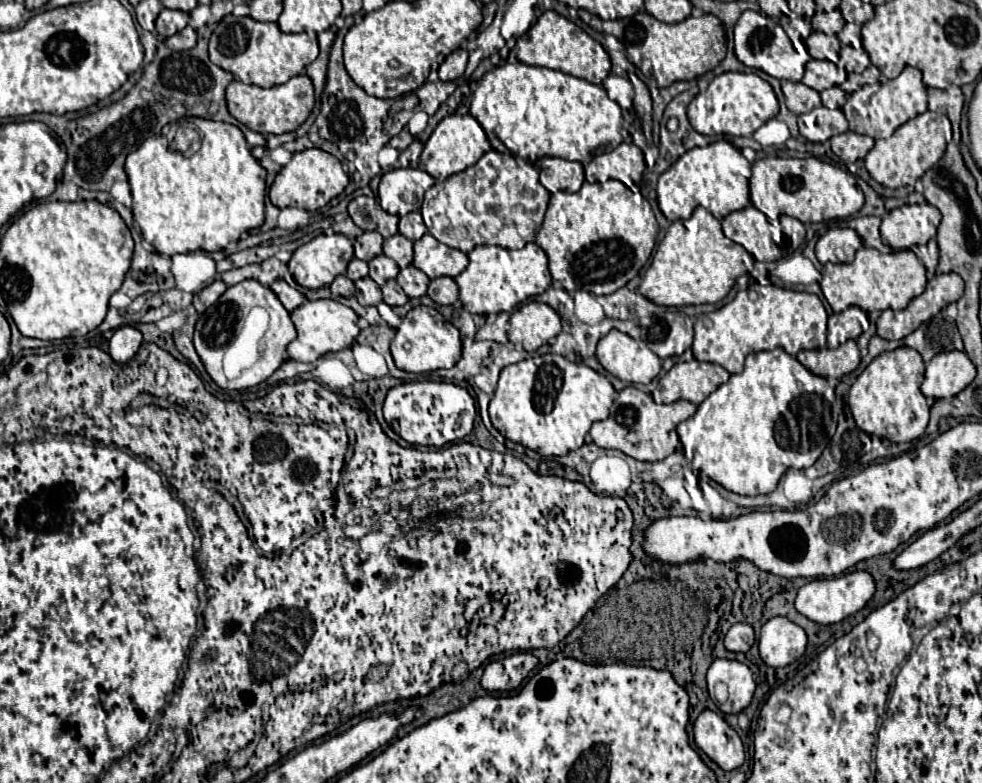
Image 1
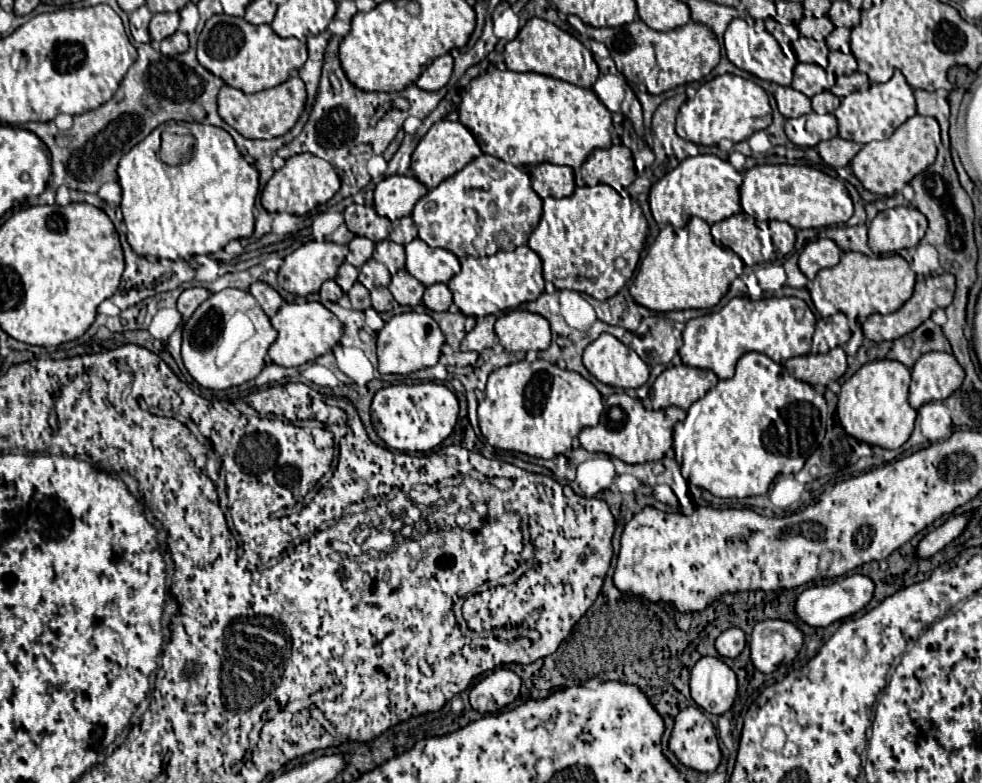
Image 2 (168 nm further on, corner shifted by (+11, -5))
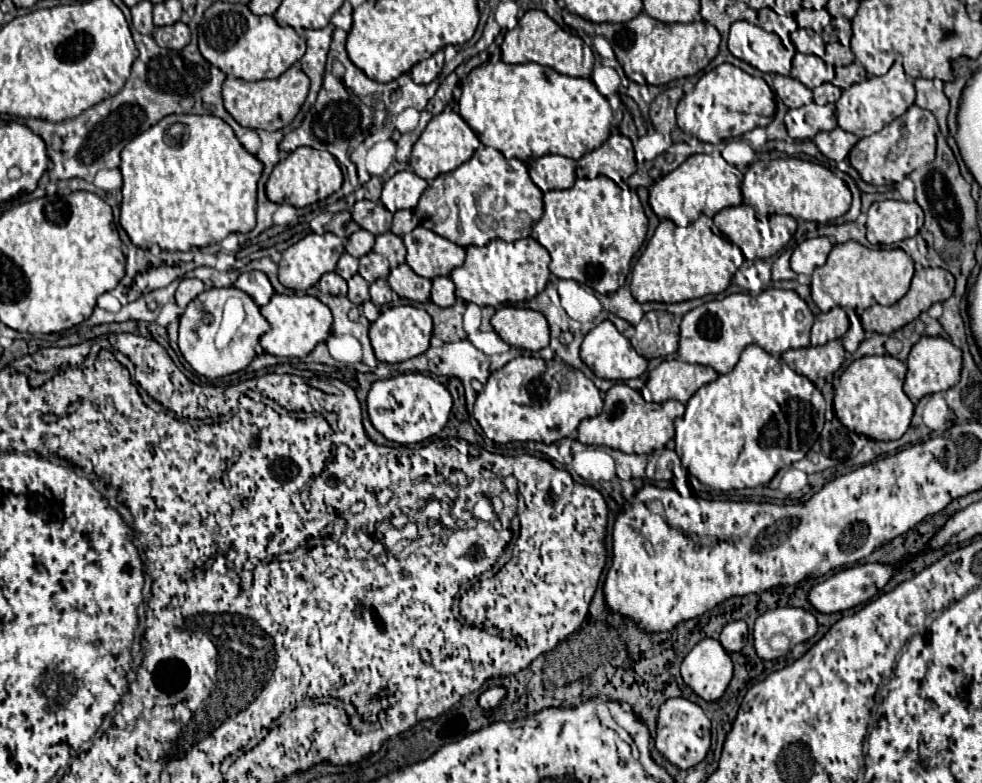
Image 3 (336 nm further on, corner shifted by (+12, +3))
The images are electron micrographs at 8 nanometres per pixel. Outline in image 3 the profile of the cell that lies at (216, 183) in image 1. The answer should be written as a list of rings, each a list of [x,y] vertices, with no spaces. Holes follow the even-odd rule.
[[[196,114],[166,116],[156,126],[130,140],[122,150],[120,171],[124,186],[121,188],[120,224],[134,246],[150,248],[158,244],[162,250],[172,252],[210,246],[222,242],[232,232],[250,232],[256,226],[256,182],[262,168],[262,162],[246,152],[234,130],[222,118]],[[176,122],[186,126],[186,134],[178,146],[172,146],[166,142],[166,132]]]

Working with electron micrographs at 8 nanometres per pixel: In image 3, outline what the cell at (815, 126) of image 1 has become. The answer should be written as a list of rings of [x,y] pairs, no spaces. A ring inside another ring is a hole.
[[[808,104],[794,110],[788,110],[786,118],[788,136],[794,140],[810,140],[822,130],[834,130],[838,126],[836,122],[836,108],[834,104]]]

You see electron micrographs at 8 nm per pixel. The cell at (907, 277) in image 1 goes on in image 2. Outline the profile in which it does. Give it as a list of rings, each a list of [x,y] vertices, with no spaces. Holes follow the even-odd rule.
[[[843,252],[837,266],[823,268],[817,272],[811,284],[811,300],[821,316],[833,316],[835,312],[843,312],[849,320],[857,322],[859,318],[867,318],[875,312],[895,312],[911,298],[913,286],[915,272],[899,254],[869,258],[861,252]]]

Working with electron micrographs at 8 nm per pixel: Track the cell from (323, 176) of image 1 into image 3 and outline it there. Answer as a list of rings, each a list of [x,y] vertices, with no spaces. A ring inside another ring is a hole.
[[[302,146],[286,156],[286,160],[278,162],[266,182],[266,194],[276,204],[292,204],[296,208],[310,206],[318,200],[328,198],[342,186],[342,170],[336,158],[330,152],[322,152],[316,148]]]

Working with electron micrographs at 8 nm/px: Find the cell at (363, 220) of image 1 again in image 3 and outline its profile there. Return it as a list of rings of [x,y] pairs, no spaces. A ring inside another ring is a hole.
[[[370,200],[356,202],[352,208],[352,218],[360,228],[372,232],[374,236],[388,232],[392,226],[392,212]]]

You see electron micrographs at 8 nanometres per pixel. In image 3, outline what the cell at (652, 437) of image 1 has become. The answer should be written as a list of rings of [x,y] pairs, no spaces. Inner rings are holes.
[[[614,384],[606,392],[602,414],[580,422],[578,440],[586,446],[608,446],[626,454],[650,454],[654,450],[662,450],[666,442],[674,438],[674,420],[682,414],[684,404],[678,400],[648,404],[638,390],[632,390],[626,384]]]

